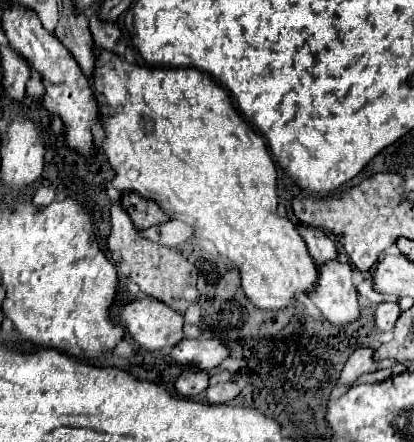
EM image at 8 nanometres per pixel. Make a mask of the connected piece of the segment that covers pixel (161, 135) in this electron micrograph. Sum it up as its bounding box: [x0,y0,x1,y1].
[92,45,360,325]

